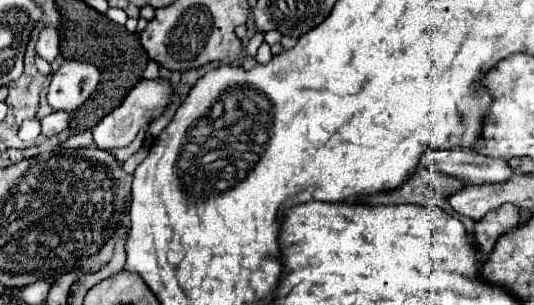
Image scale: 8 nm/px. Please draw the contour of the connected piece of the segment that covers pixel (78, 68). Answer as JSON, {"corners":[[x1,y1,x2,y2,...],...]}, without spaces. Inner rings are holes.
{"corners":[[65,61,51,77,47,103,53,111,75,111,85,103,101,81,101,71,83,61]]}

